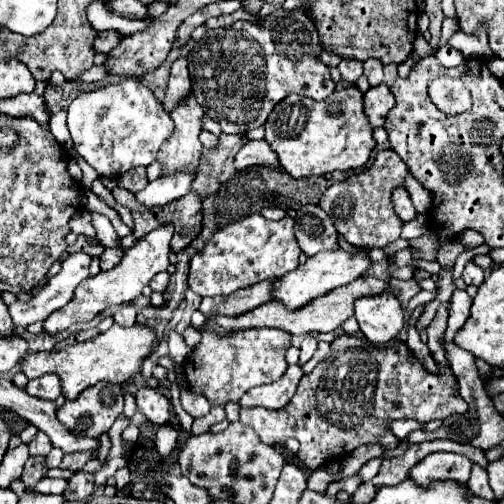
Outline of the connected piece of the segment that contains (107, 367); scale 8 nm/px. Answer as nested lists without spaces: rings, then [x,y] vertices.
[[[113,324],[107,332],[99,334],[97,338],[73,346],[65,346],[63,350],[53,350],[53,352],[35,352],[27,354],[25,360],[21,362],[21,372],[33,380],[41,378],[45,374],[57,374],[61,380],[61,394],[65,400],[75,400],[85,388],[97,384],[99,380],[105,382],[115,382],[121,384],[123,380],[131,378],[141,370],[141,364],[145,356],[149,356],[151,346],[155,342],[155,332],[135,324],[133,328],[121,328],[119,324]]]

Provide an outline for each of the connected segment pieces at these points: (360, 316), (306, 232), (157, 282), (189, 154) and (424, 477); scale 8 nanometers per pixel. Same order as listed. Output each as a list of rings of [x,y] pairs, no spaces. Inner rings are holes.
[[[365,296],[355,304],[355,318],[371,344],[387,344],[405,326],[405,312],[395,296]]]
[[[309,204],[297,210],[295,236],[297,236],[299,248],[307,256],[313,256],[321,250],[339,248],[337,230],[333,226],[333,220],[315,204]]]
[[[161,272],[161,274],[155,274],[149,282],[151,290],[153,292],[163,292],[167,288],[167,282],[169,282],[169,272]]]
[[[193,92],[173,108],[171,120],[175,130],[165,144],[161,144],[157,154],[157,162],[163,168],[161,174],[175,174],[183,170],[193,174],[199,168],[203,158],[203,144],[199,142],[203,116],[205,110],[197,104]]]
[[[435,452],[435,454],[425,456],[415,466],[417,468],[409,470],[409,478],[417,486],[427,488],[433,482],[447,482],[447,480],[453,480],[457,484],[467,484],[473,462],[461,454]]]

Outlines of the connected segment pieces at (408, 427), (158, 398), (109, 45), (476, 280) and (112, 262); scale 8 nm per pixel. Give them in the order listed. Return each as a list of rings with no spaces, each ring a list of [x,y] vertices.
[[[393,420],[387,424],[387,428],[391,434],[395,434],[397,440],[403,440],[409,432],[423,428],[423,424],[419,424],[417,420]]]
[[[141,388],[137,392],[137,410],[151,422],[151,424],[165,424],[169,420],[169,400],[151,388]]]
[[[105,30],[105,32],[101,32],[101,34],[95,38],[93,50],[95,50],[95,52],[109,54],[115,46],[121,44],[121,40],[123,40],[123,36],[121,36],[119,32],[115,32],[115,30]]]
[[[469,262],[461,274],[461,278],[465,280],[465,284],[475,284],[479,286],[483,282],[483,270],[475,264],[475,262]]]
[[[105,248],[103,256],[101,256],[99,260],[101,260],[101,270],[111,270],[111,268],[115,268],[115,266],[119,264],[121,252],[117,252],[117,250],[113,250],[113,248]]]

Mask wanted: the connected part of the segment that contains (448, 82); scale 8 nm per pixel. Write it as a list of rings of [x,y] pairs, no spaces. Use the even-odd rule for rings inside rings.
[[[437,78],[429,82],[429,96],[433,104],[449,116],[461,114],[471,108],[471,94],[461,80],[453,78]]]

